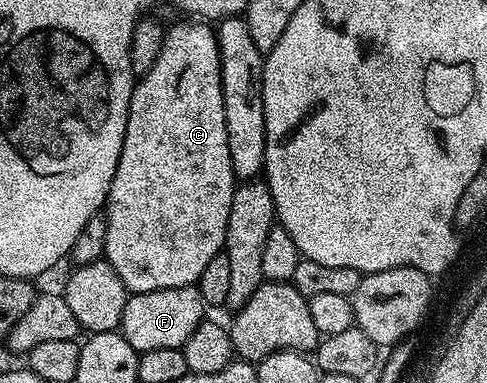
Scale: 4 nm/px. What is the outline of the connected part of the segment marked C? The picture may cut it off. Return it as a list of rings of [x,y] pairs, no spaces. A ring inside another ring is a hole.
[[[182,19],[179,25],[165,30],[158,57],[147,73],[137,78],[132,99],[128,107],[128,123],[124,131],[124,143],[120,147],[120,163],[116,167],[116,175],[112,179],[112,187],[106,196],[104,216],[106,219],[106,251],[104,260],[120,275],[127,294],[147,293],[148,291],[164,291],[172,287],[188,287],[197,285],[200,275],[204,275],[204,267],[218,253],[223,252],[228,227],[228,211],[232,211],[232,195],[236,188],[236,178],[232,171],[232,155],[228,155],[228,131],[224,123],[224,95],[220,83],[220,51],[218,35],[209,24],[199,23],[194,19]]]

